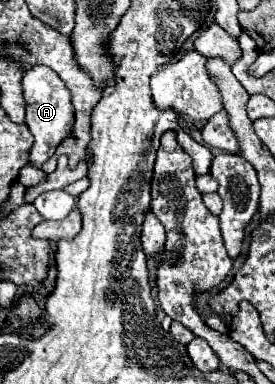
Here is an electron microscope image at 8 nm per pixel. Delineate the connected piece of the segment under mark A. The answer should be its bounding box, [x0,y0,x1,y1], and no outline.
[22,66,74,168]

